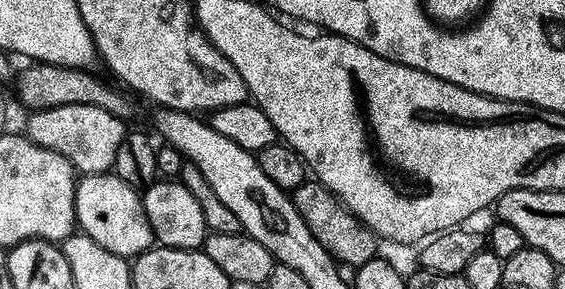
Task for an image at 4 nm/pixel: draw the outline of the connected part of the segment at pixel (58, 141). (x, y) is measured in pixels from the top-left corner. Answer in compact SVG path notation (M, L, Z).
M55 106L42 112L30 111L28 116L29 121L23 128L24 135L34 144L55 150L55 154L63 154L63 158L67 158L67 162L71 162L78 173L86 176L110 171L115 162L115 154L119 154L119 146L127 135L126 121L115 118L115 114L107 114L107 110L99 110L99 106Z

